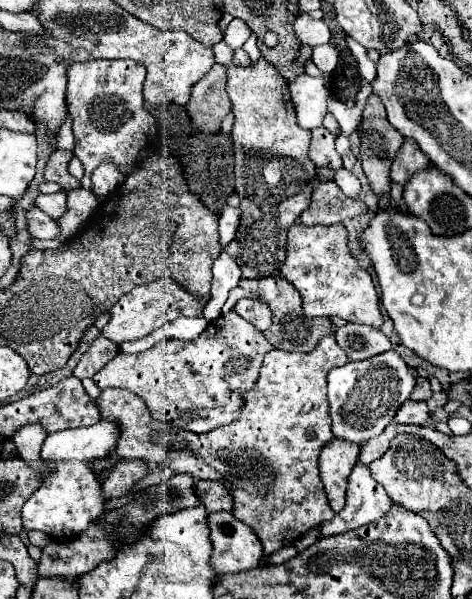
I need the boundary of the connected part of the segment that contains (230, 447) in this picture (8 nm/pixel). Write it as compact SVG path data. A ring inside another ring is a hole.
M332 335L320 339L318 347L310 353L288 353L274 349L264 357L256 387L246 395L244 415L226 427L218 427L202 435L152 419L146 409L146 403L128 389L102 389L102 395L96 399L96 405L100 407L100 419L118 425L120 435L112 451L114 455L124 459L158 461L164 463L172 473L190 473L196 479L224 481L224 485L234 495L236 519L254 529L254 533L262 541L264 553L270 555L284 545L292 545L298 535L304 535L312 527L334 517L334 511L328 507L326 491L320 479L318 459L324 445L334 439L328 419L326 375L330 373L330 369L346 363L348 357Z

